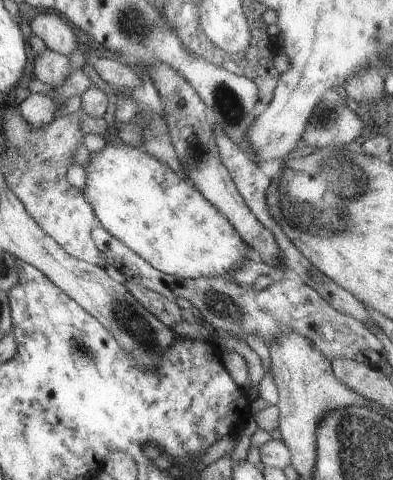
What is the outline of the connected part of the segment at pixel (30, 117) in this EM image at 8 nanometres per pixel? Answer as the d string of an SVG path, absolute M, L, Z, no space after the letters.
M45 92L30 93L18 105L17 110L32 129L39 129L47 125L58 112L55 101Z

